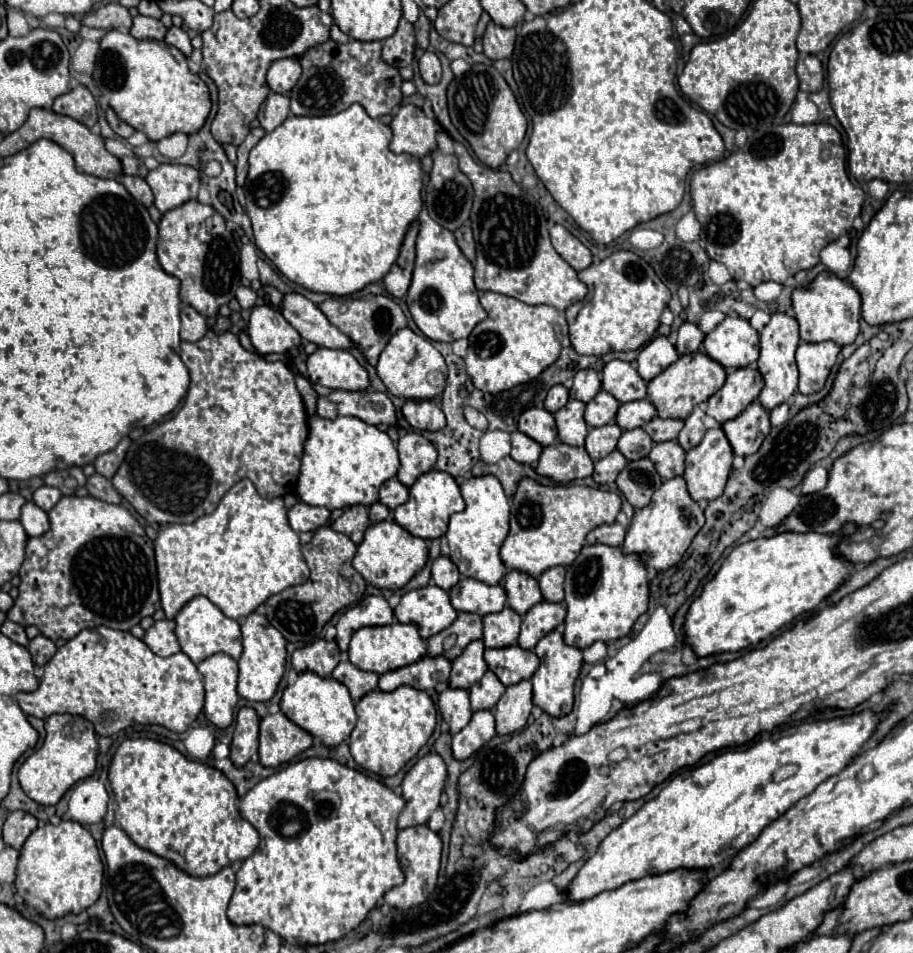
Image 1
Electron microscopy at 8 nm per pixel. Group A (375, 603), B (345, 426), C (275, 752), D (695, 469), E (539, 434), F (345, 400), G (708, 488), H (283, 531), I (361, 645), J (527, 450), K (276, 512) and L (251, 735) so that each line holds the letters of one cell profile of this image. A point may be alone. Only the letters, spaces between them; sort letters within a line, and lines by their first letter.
A
B
C
D G
E
F
H K
I
J
L

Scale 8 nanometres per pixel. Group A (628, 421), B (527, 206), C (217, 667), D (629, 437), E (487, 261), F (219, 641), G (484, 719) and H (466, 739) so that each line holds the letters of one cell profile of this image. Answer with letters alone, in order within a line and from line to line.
A
B E
C
D
F
G H

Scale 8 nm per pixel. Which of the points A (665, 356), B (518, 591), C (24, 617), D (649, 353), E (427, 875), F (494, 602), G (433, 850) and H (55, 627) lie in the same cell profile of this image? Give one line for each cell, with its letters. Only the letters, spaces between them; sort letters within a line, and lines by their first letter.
A D
B
C H
E G
F

